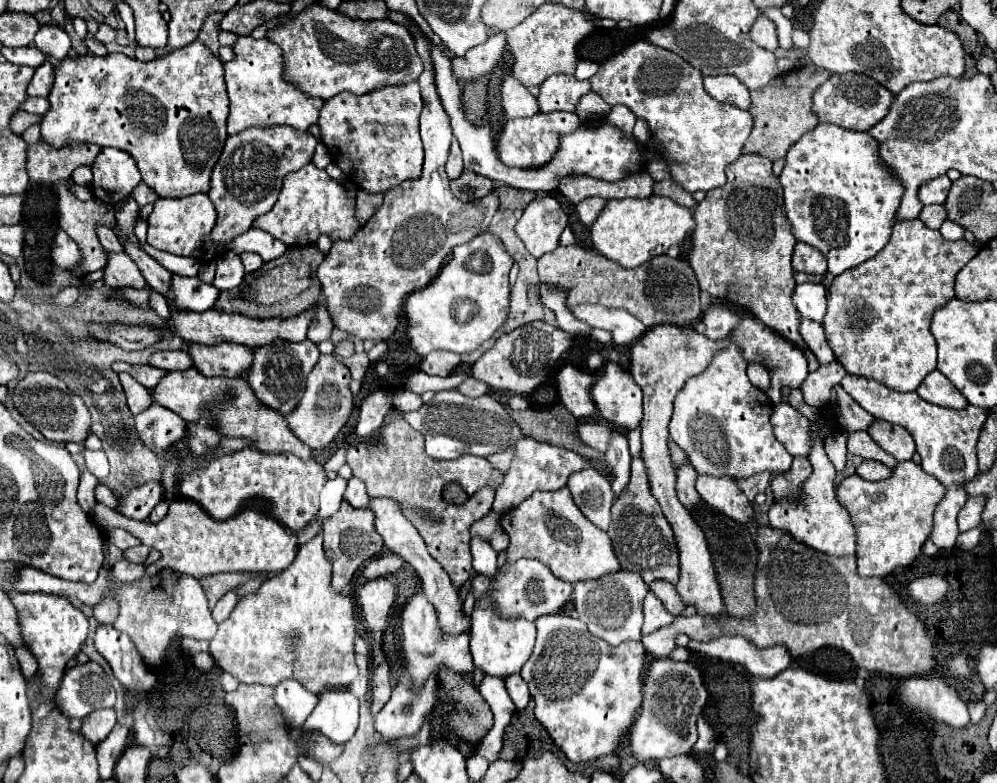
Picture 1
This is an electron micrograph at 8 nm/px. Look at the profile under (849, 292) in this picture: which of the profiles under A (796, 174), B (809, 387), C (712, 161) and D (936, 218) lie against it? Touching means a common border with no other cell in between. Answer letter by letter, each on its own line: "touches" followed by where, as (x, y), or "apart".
A: touches (870, 257)
B: touches (841, 365)
C: apart
D: touches (926, 225)

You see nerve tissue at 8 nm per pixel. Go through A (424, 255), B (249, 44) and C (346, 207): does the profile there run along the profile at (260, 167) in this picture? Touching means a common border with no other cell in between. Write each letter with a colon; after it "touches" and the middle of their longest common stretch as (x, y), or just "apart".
A: apart
B: touches (270, 125)
C: touches (279, 192)

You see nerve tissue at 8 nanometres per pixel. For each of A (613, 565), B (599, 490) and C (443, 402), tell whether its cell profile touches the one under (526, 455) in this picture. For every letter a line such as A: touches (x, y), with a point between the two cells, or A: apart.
A: touches (531, 495)
B: touches (573, 472)
C: touches (516, 441)

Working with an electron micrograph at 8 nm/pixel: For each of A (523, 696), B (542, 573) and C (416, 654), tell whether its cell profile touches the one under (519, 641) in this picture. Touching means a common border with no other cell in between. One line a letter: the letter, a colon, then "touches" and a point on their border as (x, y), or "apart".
A: touches (511, 674)
B: touches (499, 616)
C: touches (469, 648)

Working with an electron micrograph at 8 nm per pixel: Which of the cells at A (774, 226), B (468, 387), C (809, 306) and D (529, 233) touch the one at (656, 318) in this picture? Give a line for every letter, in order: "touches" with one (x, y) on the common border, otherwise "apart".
A: touches (694, 272)
B: apart
C: apart
D: touches (547, 252)

